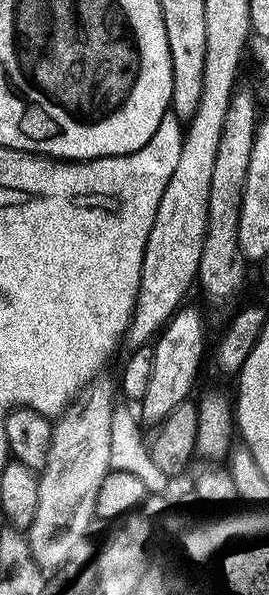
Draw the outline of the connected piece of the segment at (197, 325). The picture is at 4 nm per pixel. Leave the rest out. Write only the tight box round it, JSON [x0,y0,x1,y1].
[139,306,204,425]

